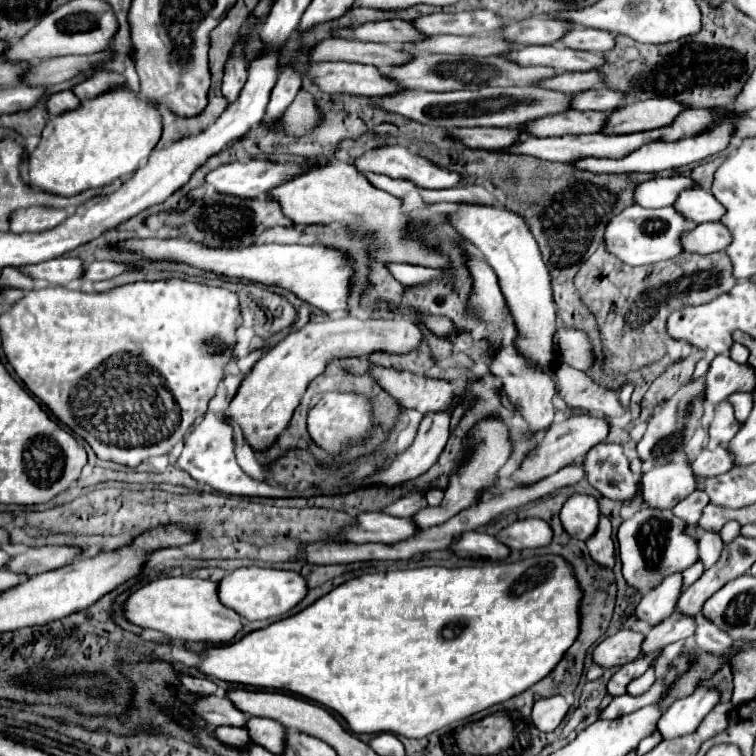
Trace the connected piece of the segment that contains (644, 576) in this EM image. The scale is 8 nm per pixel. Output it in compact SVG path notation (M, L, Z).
M640 508L630 520L622 522L618 530L620 542L620 560L622 560L622 574L628 586L644 592L664 576L684 572L698 560L698 544L694 538L684 534L686 522L676 518L672 510L654 510L654 508Z

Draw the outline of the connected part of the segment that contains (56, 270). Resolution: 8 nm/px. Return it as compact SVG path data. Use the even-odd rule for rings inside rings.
M60 256L48 262L24 266L22 270L36 280L48 280L50 284L60 284L76 290L80 289L80 280L84 276L84 262L80 258Z

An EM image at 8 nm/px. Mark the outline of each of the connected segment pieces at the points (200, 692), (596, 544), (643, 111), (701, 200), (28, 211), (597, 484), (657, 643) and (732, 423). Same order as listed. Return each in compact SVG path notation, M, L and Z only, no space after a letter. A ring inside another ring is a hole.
M182 676L180 682L182 682L182 686L190 694L196 694L196 696L212 696L212 694L216 694L216 684L210 682L208 678L188 678L188 676Z
M606 516L600 518L596 534L586 542L590 556L594 562L606 568L614 568L614 540L612 540L612 526Z
M654 98L636 104L626 104L618 108L606 120L606 134L632 134L670 126L674 118L686 110L684 102L674 102L674 98Z
M684 190L674 208L682 214L686 214L686 218L690 218L690 222L694 224L702 224L702 222L720 222L722 216L726 214L726 208L714 198L714 194L710 194L708 190Z
M24 208L12 214L10 218L10 230L14 234L22 234L20 230L36 230L44 232L54 226L58 226L62 220L66 220L66 212L60 208Z
M600 442L584 456L586 480L606 498L628 500L638 492L638 482L632 478L628 464L620 444Z
M674 612L672 616L668 616L662 624L654 626L642 642L642 656L652 654L656 650L662 650L666 644L672 644L676 640L686 640L694 634L696 626L694 626L694 618Z
M724 400L716 406L716 416L710 424L710 438L712 440L720 440L722 444L728 444L730 438L734 438L734 434L738 434L738 430L742 428L742 424L734 418L732 406Z

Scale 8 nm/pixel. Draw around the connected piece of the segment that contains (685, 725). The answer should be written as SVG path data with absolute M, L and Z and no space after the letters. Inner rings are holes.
M698 686L696 692L688 698L676 700L658 720L658 730L662 738L666 740L692 734L700 726L704 716L718 704L718 698L720 692L706 686Z

